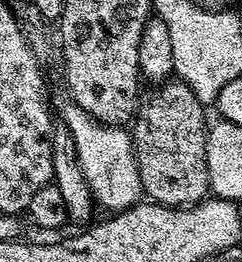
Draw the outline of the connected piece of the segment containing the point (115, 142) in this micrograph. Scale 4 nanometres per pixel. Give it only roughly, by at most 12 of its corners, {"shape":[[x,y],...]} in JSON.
{"shape":[[71,99],[61,119],[94,202],[121,213],[142,200],[128,128]]}

